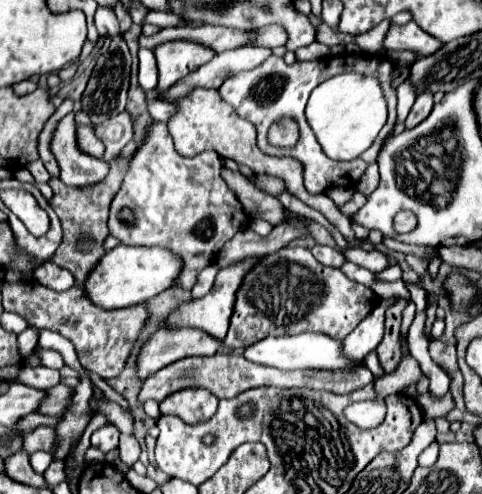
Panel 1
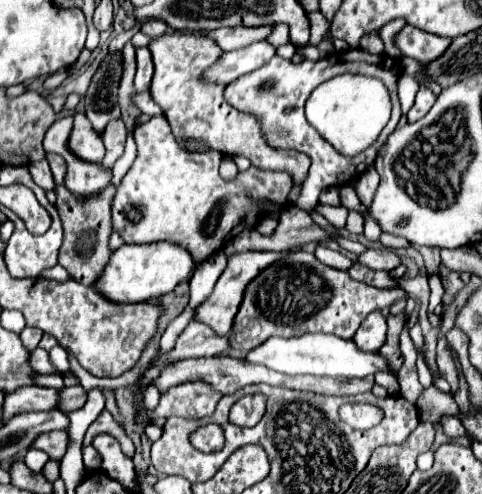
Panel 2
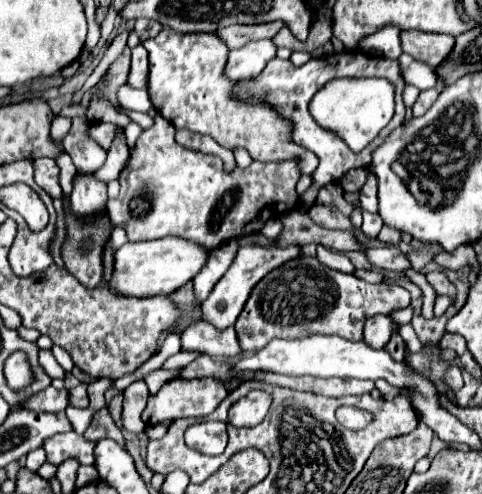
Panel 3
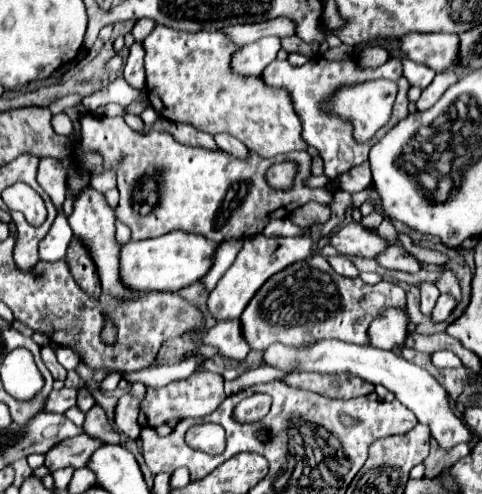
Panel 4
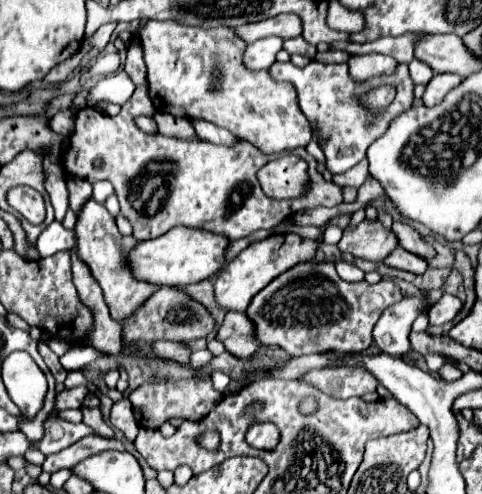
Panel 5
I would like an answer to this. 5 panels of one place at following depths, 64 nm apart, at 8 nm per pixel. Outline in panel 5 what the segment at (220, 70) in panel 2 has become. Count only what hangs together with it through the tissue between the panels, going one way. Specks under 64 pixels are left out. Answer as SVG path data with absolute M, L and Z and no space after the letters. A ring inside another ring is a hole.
M268 36L268 38L260 38L252 44L248 44L246 52L244 52L244 64L250 70L262 70L262 68L270 68L276 62L276 54L282 50L282 38L276 36Z

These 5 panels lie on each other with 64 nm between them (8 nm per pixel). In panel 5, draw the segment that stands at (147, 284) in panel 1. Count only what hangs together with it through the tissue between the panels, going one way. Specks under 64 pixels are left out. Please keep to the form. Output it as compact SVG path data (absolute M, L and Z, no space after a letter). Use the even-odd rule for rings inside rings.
M176 226L164 236L154 240L144 240L130 250L130 268L138 280L156 284L156 286L188 286L206 278L212 278L220 272L224 264L224 252L230 240L222 234L214 234L198 228Z

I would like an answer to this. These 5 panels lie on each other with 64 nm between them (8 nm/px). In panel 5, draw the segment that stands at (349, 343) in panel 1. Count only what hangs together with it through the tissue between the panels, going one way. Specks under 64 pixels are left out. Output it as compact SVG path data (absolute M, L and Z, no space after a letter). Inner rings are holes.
M420 290L418 294L404 296L398 304L386 308L372 332L374 344L390 356L402 356L414 352L408 334L412 322L424 312L426 302L428 302L428 290Z

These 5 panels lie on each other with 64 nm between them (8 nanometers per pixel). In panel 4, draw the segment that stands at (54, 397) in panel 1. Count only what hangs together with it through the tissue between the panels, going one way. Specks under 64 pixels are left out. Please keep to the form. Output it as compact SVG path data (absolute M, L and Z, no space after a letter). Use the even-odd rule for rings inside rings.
M80 388L80 394L78 394L78 408L80 408L82 412L88 412L94 404L96 404L94 396L92 396L86 388Z

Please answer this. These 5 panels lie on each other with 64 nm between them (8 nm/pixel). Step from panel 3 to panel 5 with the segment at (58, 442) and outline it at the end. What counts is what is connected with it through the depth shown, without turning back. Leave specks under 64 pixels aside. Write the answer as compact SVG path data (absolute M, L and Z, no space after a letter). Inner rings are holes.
M88 436L88 438L82 438L80 442L72 444L70 448L66 448L66 450L62 450L58 454L46 456L46 460L42 464L42 470L52 474L52 472L62 470L62 468L72 468L74 464L82 462L84 458L106 452L106 450L124 450L124 444L120 440L116 440L116 438Z

